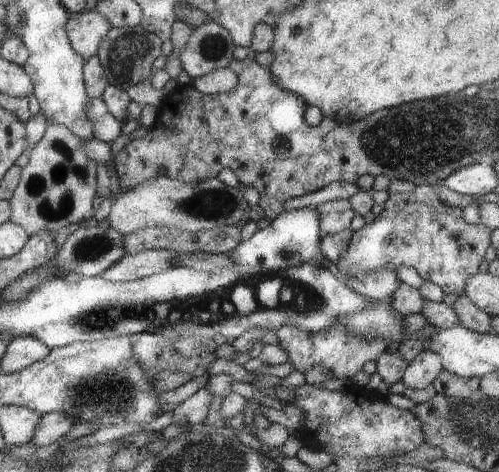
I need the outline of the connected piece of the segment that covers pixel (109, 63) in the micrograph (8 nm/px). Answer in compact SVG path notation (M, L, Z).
M142 24L136 27L117 27L109 31L98 47L97 56L102 63L107 80L114 87L125 88L136 85L146 79L148 75L156 72L155 59L162 56L162 39L156 33L148 33Z

